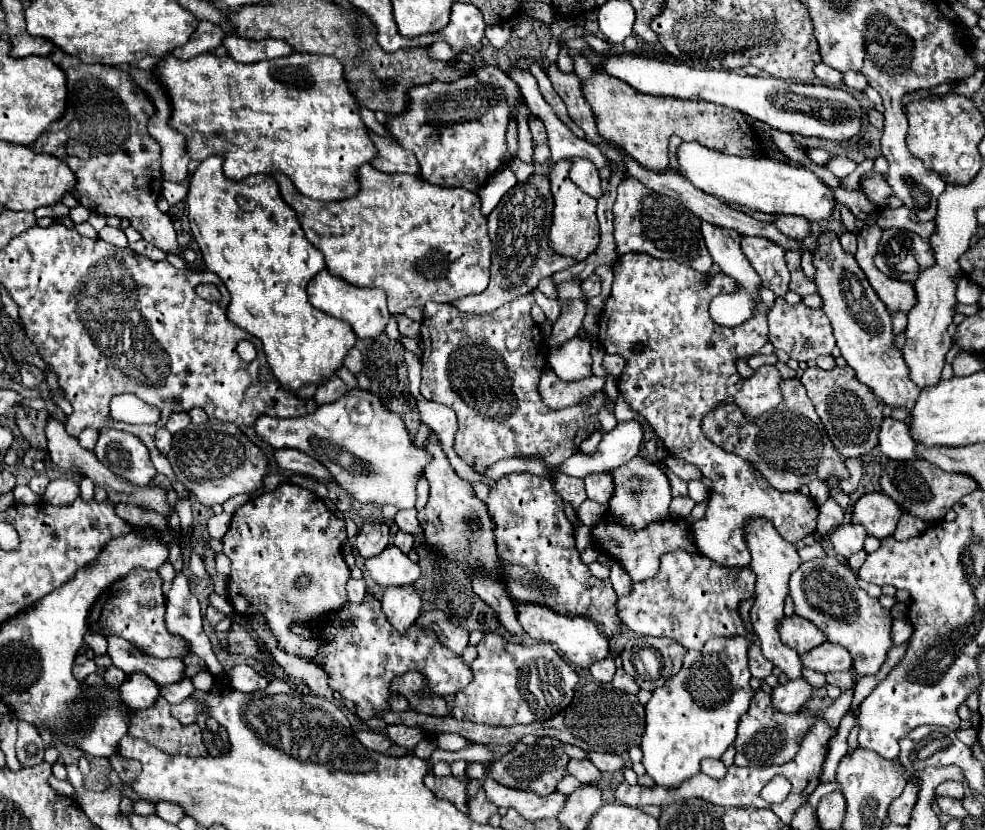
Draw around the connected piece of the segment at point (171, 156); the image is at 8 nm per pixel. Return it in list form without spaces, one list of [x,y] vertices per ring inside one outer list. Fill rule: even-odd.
[[[131,69],[133,81],[141,85],[141,89],[149,91],[153,103],[155,103],[155,115],[149,119],[149,133],[159,141],[163,153],[161,153],[161,173],[163,179],[173,181],[173,183],[185,183],[189,179],[187,163],[189,157],[185,157],[185,137],[181,133],[173,133],[165,125],[169,119],[169,103],[165,101],[165,91],[157,85],[155,73],[153,71],[139,71]]]

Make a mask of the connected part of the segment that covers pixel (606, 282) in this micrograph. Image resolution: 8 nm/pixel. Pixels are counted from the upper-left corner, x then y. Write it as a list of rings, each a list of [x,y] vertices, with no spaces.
[[[599,265],[599,267],[595,267],[593,273],[599,273],[599,275],[601,275],[601,295],[599,295],[599,299],[609,297],[609,293],[611,293],[611,283],[613,283],[611,265]]]

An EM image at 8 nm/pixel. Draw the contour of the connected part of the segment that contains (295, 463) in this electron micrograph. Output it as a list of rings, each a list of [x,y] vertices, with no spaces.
[[[275,449],[273,457],[275,457],[275,463],[285,471],[303,473],[303,475],[309,475],[319,481],[331,481],[329,471],[319,461],[315,461],[313,457],[297,451],[297,449]]]

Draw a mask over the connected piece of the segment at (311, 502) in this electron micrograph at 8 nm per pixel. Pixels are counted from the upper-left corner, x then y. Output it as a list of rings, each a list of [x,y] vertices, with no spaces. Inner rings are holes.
[[[281,483],[275,491],[249,499],[243,507],[239,507],[233,513],[229,531],[225,533],[221,541],[223,541],[223,553],[231,559],[231,575],[227,579],[227,597],[229,597],[233,611],[245,617],[261,613],[271,633],[277,639],[277,647],[283,653],[295,655],[305,661],[313,661],[321,657],[325,641],[313,635],[311,637],[297,635],[291,631],[291,625],[297,621],[301,625],[311,625],[311,627],[323,625],[323,619],[327,621],[331,613],[339,613],[349,601],[345,585],[351,579],[351,571],[341,555],[341,547],[347,541],[345,521],[337,519],[313,491],[295,487],[291,483]],[[301,575],[309,577],[309,585],[299,589],[301,607],[305,607],[307,611],[293,611],[293,585],[299,581]]]

